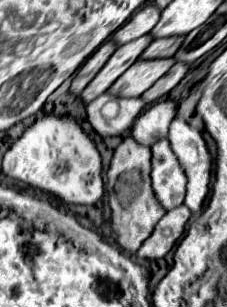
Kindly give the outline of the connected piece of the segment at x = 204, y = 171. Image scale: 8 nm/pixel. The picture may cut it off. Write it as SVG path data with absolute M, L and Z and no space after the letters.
M174 119L168 129L168 141L174 155L180 159L188 177L188 191L184 205L192 213L200 213L202 203L210 191L210 151L202 135L188 123Z

